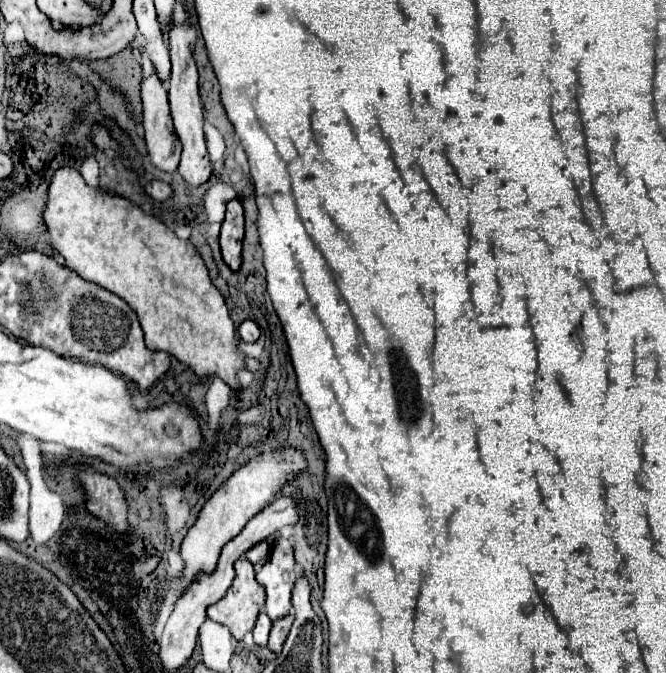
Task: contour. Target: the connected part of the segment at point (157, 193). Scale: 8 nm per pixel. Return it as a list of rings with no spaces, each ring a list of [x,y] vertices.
[[[149,181],[149,197],[155,201],[165,201],[171,195],[171,187],[161,181]]]

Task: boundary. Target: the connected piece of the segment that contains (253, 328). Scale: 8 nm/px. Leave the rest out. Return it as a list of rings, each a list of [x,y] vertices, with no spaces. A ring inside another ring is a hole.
[[[245,319],[241,325],[239,325],[239,337],[243,339],[243,341],[247,341],[247,343],[253,343],[253,341],[257,341],[259,339],[259,327],[257,327],[257,323],[253,321],[253,319]]]

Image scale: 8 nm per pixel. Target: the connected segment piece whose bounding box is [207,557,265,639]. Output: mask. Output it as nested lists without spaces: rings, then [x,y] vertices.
[[[239,557],[235,563],[235,579],[227,595],[207,609],[209,619],[225,625],[235,639],[243,639],[247,631],[253,629],[255,619],[265,603],[265,591],[255,581],[253,565]]]

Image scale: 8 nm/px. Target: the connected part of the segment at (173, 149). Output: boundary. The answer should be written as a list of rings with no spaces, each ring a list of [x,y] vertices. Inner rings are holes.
[[[153,71],[141,83],[143,97],[143,127],[149,159],[157,169],[173,173],[181,155],[181,141],[173,129],[173,119],[167,101],[167,87]]]

